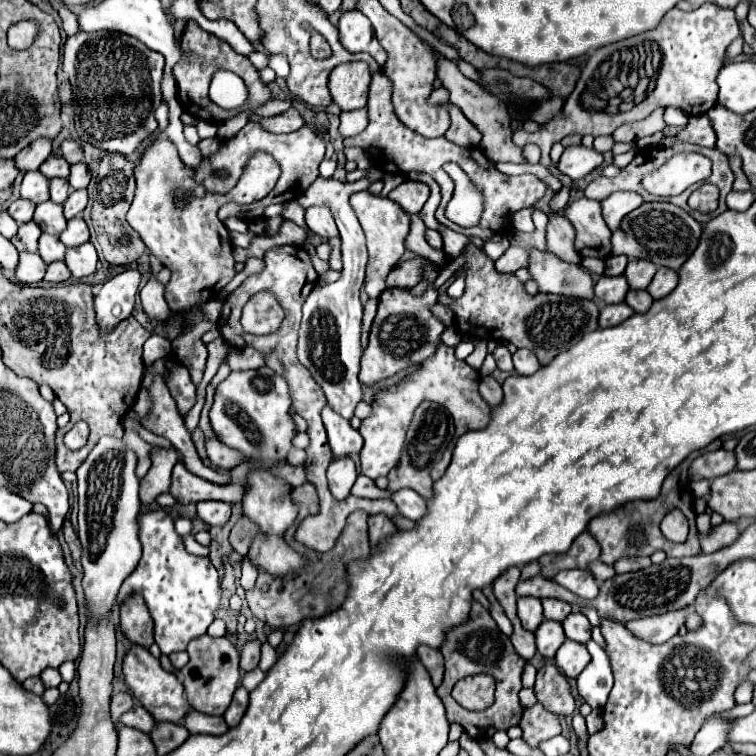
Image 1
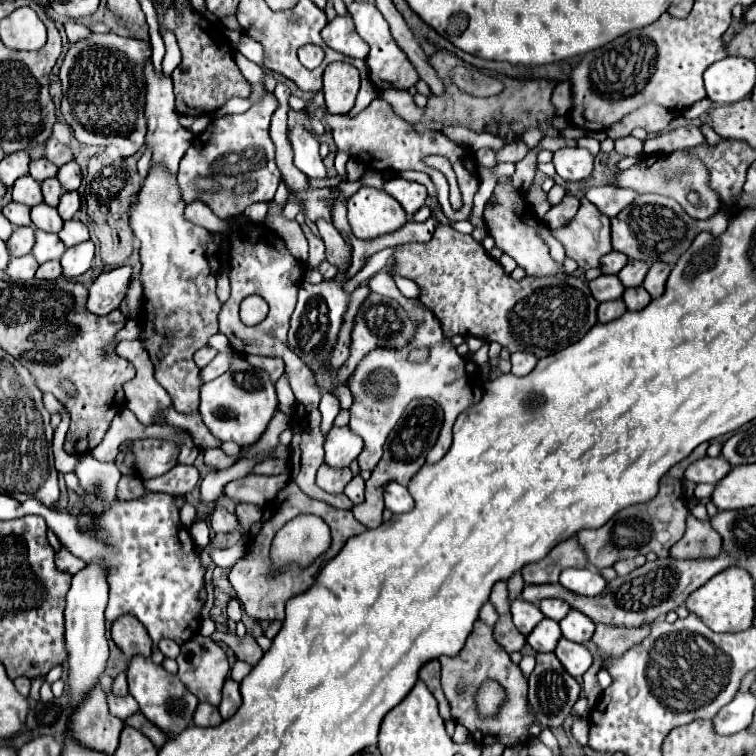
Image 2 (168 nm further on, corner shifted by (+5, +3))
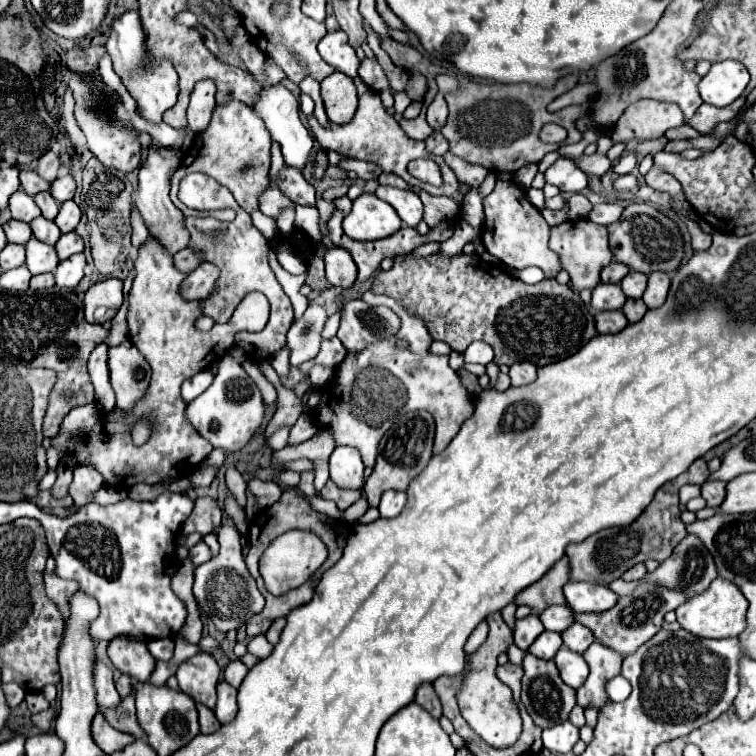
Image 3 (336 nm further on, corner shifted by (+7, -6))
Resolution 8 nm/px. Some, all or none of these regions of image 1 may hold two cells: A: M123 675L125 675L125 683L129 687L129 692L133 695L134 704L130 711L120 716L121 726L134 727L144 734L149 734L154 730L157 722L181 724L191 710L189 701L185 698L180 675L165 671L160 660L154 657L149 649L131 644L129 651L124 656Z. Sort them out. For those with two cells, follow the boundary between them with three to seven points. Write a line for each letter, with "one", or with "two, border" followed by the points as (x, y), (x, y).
A: two, border (134, 701), (136, 700), (157, 721)

